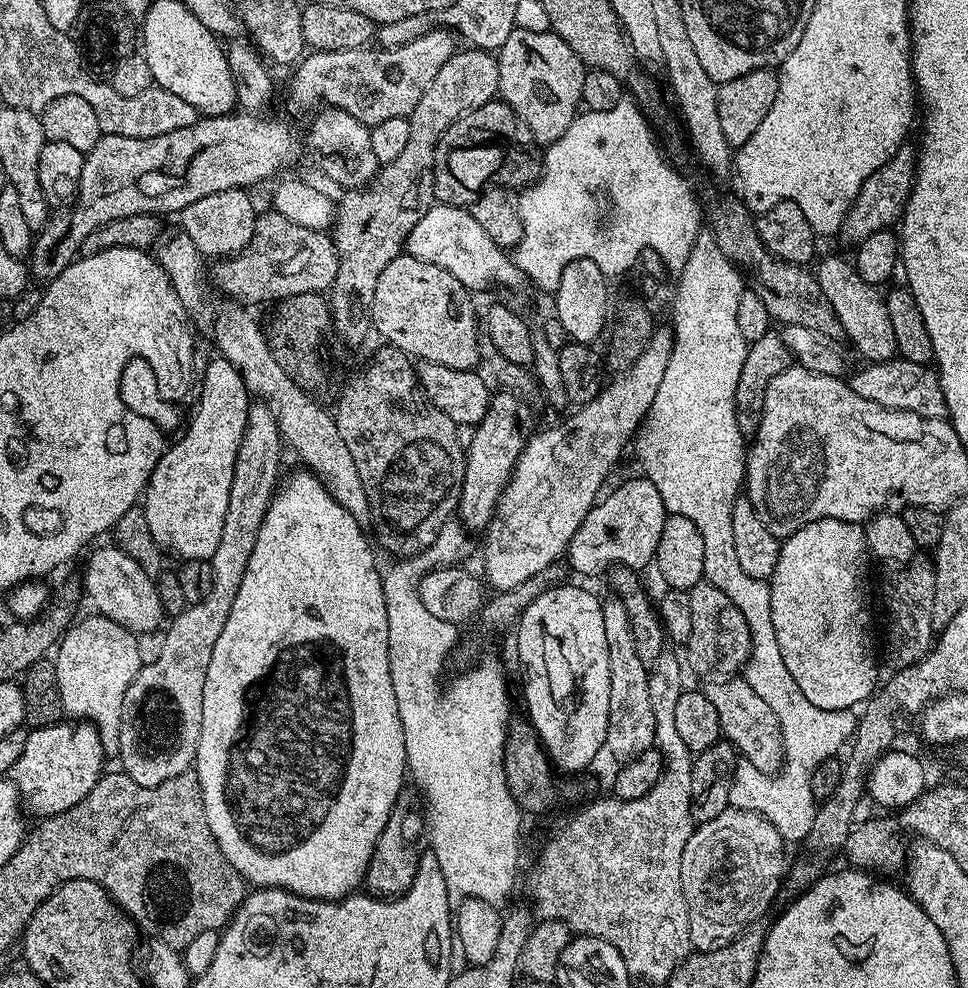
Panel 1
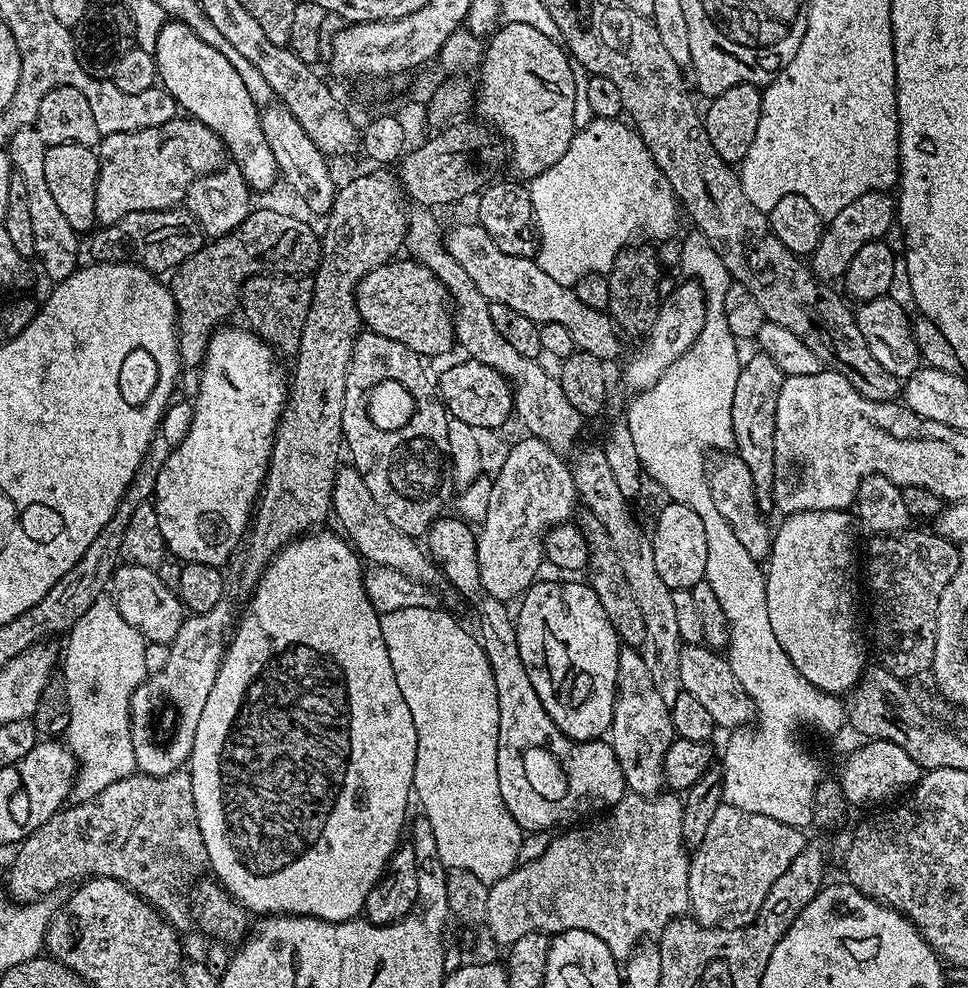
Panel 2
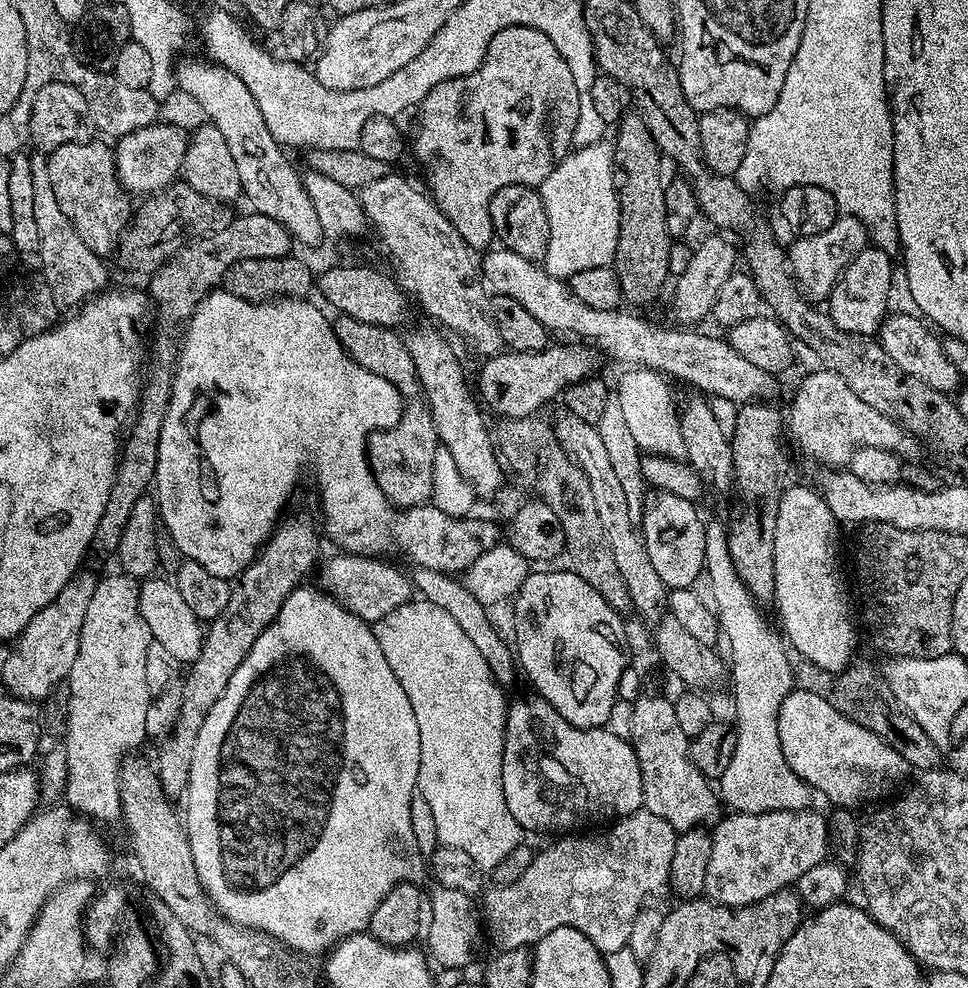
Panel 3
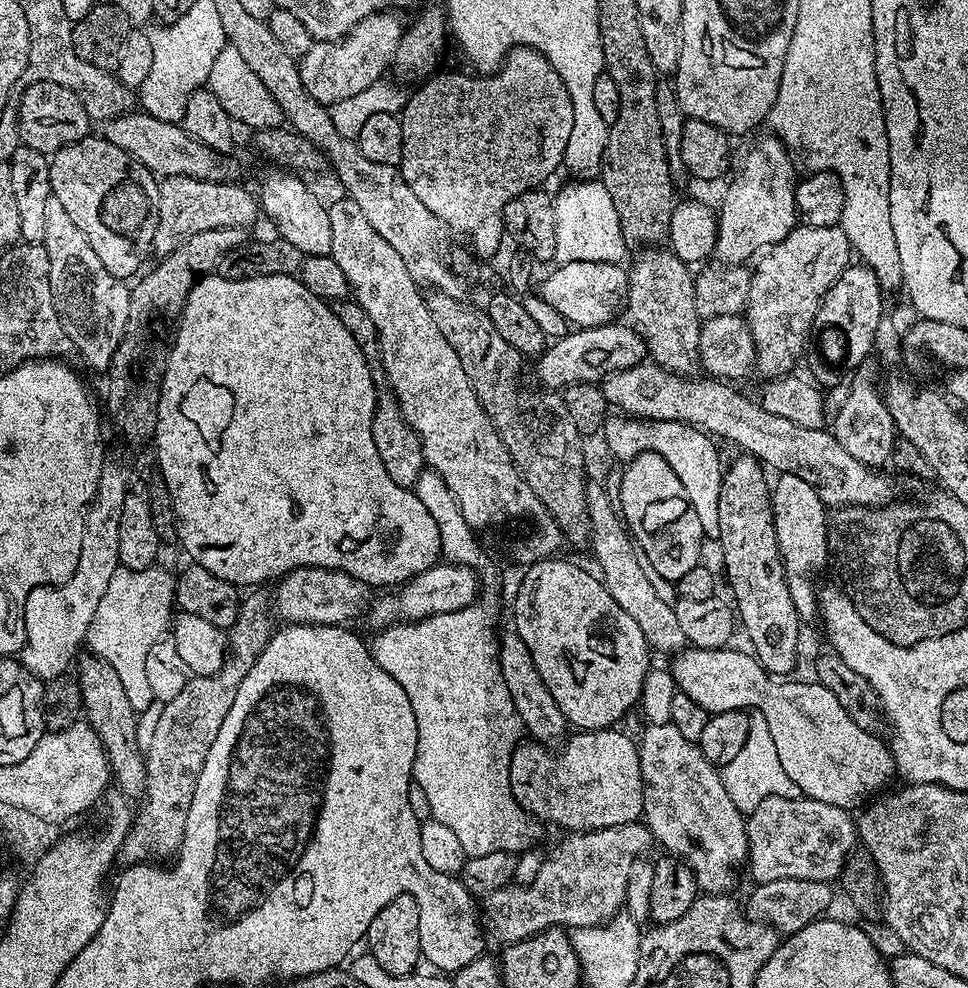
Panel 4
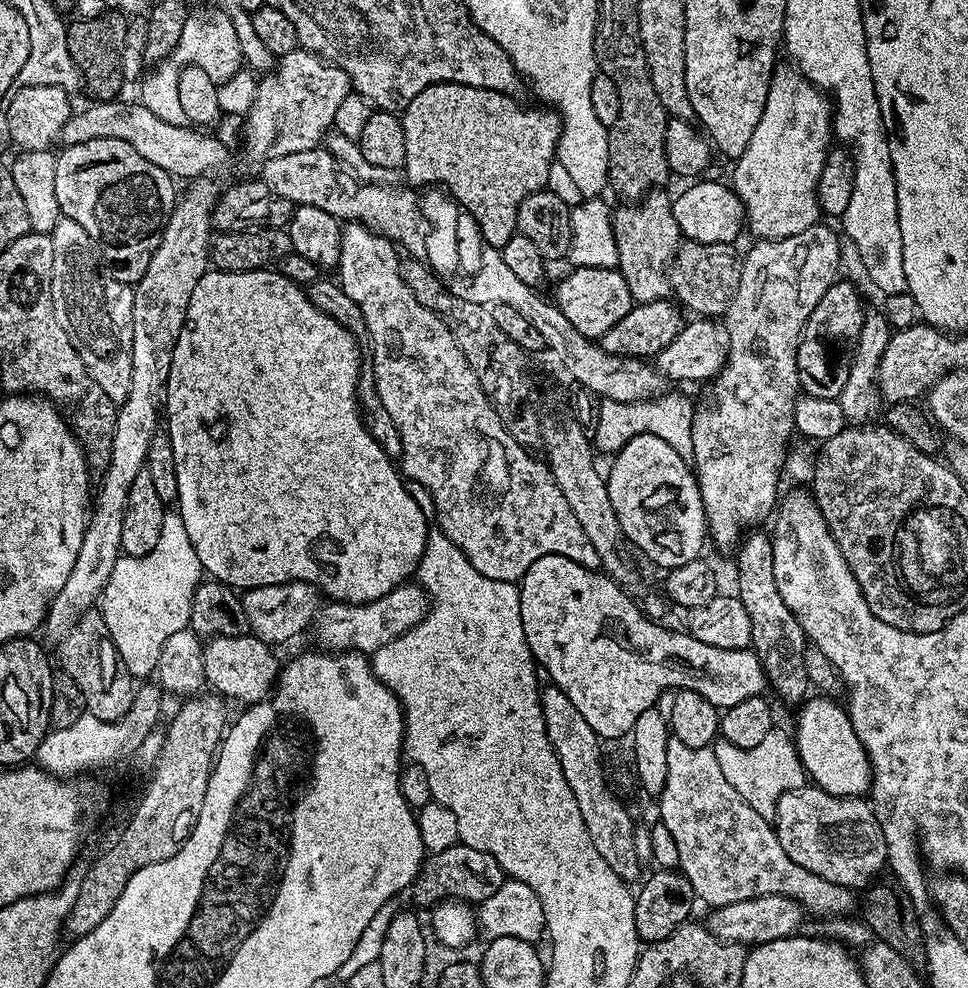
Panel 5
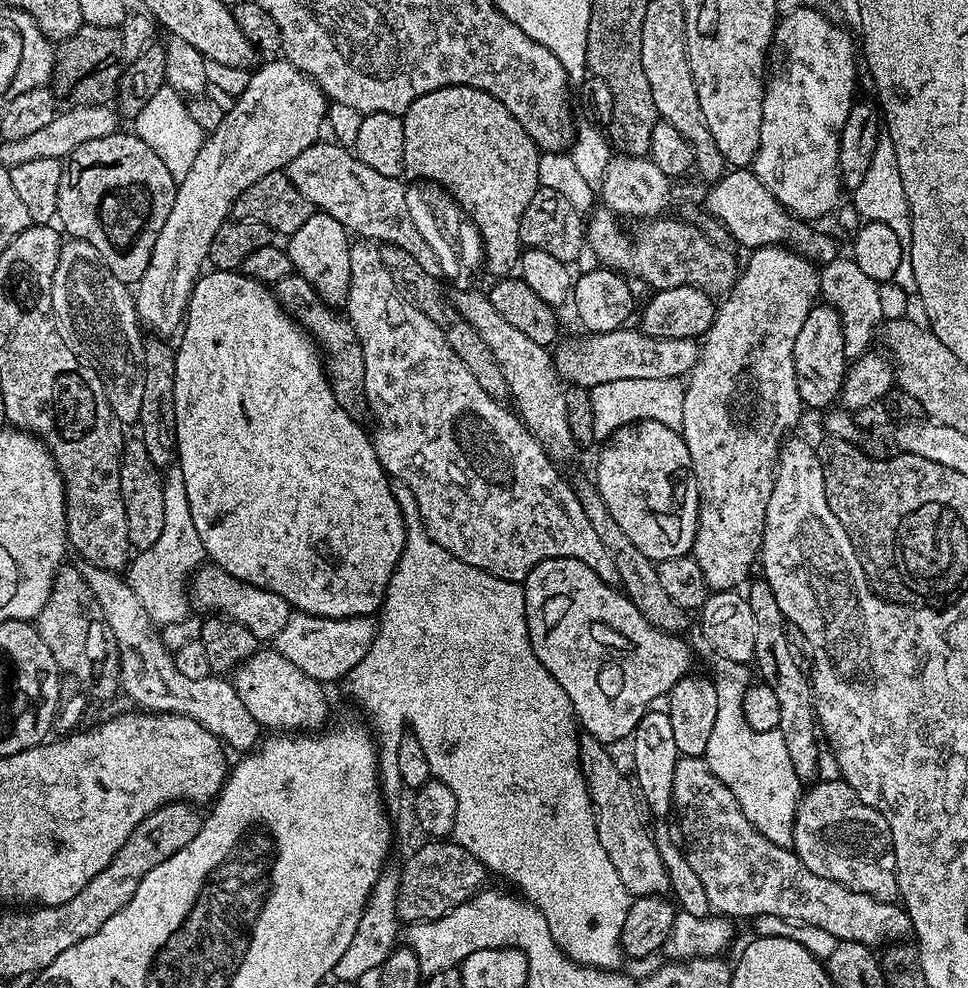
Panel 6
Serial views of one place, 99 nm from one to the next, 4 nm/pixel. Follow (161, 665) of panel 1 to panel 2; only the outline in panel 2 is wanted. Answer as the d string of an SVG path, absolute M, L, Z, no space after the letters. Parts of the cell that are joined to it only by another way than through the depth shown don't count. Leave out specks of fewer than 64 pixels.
M222 599L214 610L191 613L168 645L170 658L166 658L166 666L148 674L130 698L130 739L137 769L143 775L165 776L181 771L189 763L202 709L224 660L226 633L232 624L232 608L228 603Z

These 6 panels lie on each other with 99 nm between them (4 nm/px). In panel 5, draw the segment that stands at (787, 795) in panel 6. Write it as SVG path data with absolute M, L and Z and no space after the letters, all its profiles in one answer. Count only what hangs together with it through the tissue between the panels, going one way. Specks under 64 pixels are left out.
M773 732L754 748L739 748L720 738L715 741L714 751L726 782L734 786L738 794L763 816L775 817L776 803L783 792L805 787L806 773L791 735L782 736L779 732Z

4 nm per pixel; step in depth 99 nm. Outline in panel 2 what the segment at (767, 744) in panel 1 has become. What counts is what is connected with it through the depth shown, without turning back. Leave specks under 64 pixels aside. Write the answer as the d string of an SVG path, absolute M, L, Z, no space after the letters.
M684 644L678 658L680 687L709 712L717 729L733 730L751 725L754 720L754 705L750 694L746 694L742 682L734 678L734 670L730 670L727 659L716 652L719 651L704 644Z

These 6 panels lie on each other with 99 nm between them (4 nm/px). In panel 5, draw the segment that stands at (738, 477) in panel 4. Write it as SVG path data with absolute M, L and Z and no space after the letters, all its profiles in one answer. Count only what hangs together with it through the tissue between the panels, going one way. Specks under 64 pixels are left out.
M749 531L735 549L736 568L740 571L736 576L735 591L742 606L746 606L746 615L750 618L752 631L750 648L756 653L764 668L764 675L771 691L773 688L786 703L796 706L810 692L804 661L806 637L798 618L794 618L790 606L782 602L782 594L778 594L778 582L774 578L772 537L767 531L760 531Z

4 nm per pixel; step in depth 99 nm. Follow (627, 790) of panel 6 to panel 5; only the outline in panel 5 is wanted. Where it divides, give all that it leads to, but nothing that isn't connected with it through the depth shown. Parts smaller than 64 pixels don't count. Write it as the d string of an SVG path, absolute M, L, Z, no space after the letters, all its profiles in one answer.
M548 686L540 693L540 705L546 722L546 734L550 738L550 746L562 766L562 774L578 802L578 810L582 810L582 822L586 822L586 834L590 834L590 842L594 842L594 850L606 858L606 866L614 870L626 882L639 881L642 863L635 853L634 838L638 828L632 825L632 816L628 808L612 793L608 780L604 777L604 760L600 757L602 741L594 730L590 730L586 718L578 714L574 702L566 698L562 689Z

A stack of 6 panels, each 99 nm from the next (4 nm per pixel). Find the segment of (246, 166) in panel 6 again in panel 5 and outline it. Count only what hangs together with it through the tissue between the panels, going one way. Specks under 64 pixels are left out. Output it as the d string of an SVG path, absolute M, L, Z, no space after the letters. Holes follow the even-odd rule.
M296 47L290 54L279 57L271 74L259 81L252 108L242 120L242 140L248 156L256 162L279 158L286 154L321 147L329 130L335 125L338 106L352 92L352 82L338 66L329 64L320 56ZM197 178L187 185L188 188L179 193L176 209L170 214L170 218L166 222L166 226L162 230L162 238L158 242L158 250L154 250L154 258L150 258L150 266L146 266L146 274L142 274L142 278L134 285L134 310L132 317L134 318L134 350L132 351L133 366L130 370L130 394L128 400L122 402L116 409L116 425L114 426L114 434L112 435L112 445L110 446L110 458L108 463L102 469L104 477L100 480L100 489L95 489L94 499L90 504L90 515L86 520L84 537L82 538L82 547L78 549L78 558L74 562L74 570L70 570L70 578L66 578L66 586L62 586L62 590L58 590L58 594L53 600L48 603L48 610L42 625L43 631L48 631L53 638L59 638L67 634L70 629L75 626L82 618L84 612L89 611L99 601L100 595L104 592L106 582L110 578L110 570L114 570L114 562L118 562L122 558L120 551L120 543L122 542L122 518L126 514L126 494L130 494L130 485L134 482L134 478L138 478L140 472L145 471L148 462L148 451L150 450L150 438L154 438L154 434L158 431L159 422L162 420L162 405L168 387L168 379L170 378L170 362L174 358L174 346L178 342L178 334L182 334L182 326L186 322L186 310L190 306L190 294L194 294L194 286L198 286L198 278L202 278L204 273L210 268L210 245L214 235L214 227L212 214L215 210L215 204L218 197L218 187L212 178Z

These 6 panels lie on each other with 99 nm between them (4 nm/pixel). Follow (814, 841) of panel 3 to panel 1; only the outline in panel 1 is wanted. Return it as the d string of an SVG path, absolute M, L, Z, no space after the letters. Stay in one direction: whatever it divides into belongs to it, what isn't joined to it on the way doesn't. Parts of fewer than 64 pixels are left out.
M729 806L724 812L718 814L716 818L711 819L710 822L693 827L692 837L686 842L686 850L682 854L682 894L686 898L686 910L690 918L690 938L695 951L709 952L711 948L718 948L722 944L727 944L728 941L736 939L745 928L761 919L760 915L771 906L772 899L776 896L776 891L782 888L782 877L786 872L784 848L786 848L786 841L775 826L766 817L750 810L736 809Z

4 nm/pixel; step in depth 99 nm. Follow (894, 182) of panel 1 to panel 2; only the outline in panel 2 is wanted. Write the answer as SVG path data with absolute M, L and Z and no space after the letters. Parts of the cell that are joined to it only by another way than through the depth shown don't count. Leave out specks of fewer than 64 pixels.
M887 191L867 192L850 206L842 206L832 220L827 221L822 238L810 257L810 267L816 273L816 279L825 282L836 282L843 277L844 272L854 262L854 254L866 246L866 242L884 240L887 237L888 227L894 224L894 200Z

